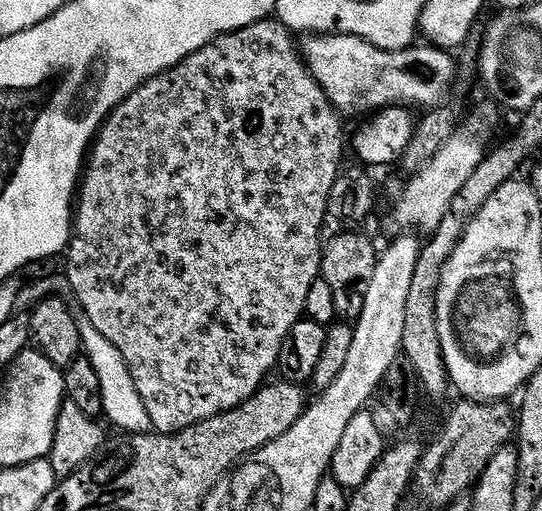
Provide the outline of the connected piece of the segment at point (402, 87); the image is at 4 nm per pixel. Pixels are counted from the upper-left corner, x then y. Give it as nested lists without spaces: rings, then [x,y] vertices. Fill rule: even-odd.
[[[340,32],[307,34],[302,39],[301,55],[307,69],[344,117],[392,106],[423,104],[424,109],[433,108],[448,99],[447,91],[457,80],[452,53],[434,44],[412,42],[406,48],[378,48],[359,36]]]

